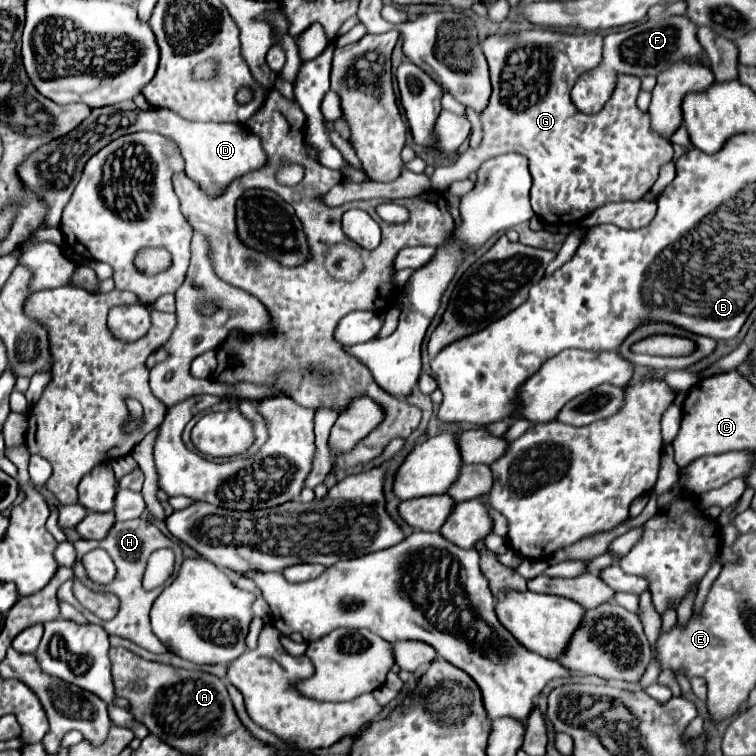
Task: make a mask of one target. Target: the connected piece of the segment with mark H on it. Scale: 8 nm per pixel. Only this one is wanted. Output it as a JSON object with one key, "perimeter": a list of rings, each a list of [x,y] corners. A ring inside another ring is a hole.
{"perimeter":[[[136,518],[136,520],[126,520],[126,522],[116,522],[116,524],[114,524],[114,526],[112,526],[112,528],[110,528],[110,532],[108,532],[108,536],[106,536],[106,538],[104,538],[104,540],[98,540],[98,542],[94,542],[94,540],[76,540],[76,542],[74,542],[74,548],[76,548],[76,554],[78,554],[78,556],[82,556],[82,554],[86,554],[86,552],[88,552],[88,550],[92,550],[92,548],[104,548],[104,550],[106,550],[106,552],[108,552],[108,554],[110,554],[110,556],[112,556],[112,560],[114,560],[114,564],[116,564],[116,570],[118,570],[118,574],[116,574],[116,578],[114,578],[114,582],[112,582],[112,584],[108,584],[108,586],[92,586],[92,584],[88,584],[88,586],[90,586],[90,588],[96,588],[96,590],[104,590],[104,592],[108,592],[108,594],[116,594],[116,596],[118,596],[118,600],[120,600],[120,610],[118,610],[118,614],[116,614],[116,616],[114,616],[114,618],[112,618],[112,620],[100,620],[100,618],[96,618],[96,616],[94,616],[94,614],[92,614],[92,612],[90,612],[90,610],[86,610],[86,608],[84,608],[84,606],[82,606],[82,604],[78,604],[78,600],[76,600],[76,598],[74,598],[74,594],[72,594],[72,580],[68,580],[68,582],[64,582],[64,584],[62,584],[62,586],[60,586],[60,590],[58,590],[58,598],[60,598],[60,600],[64,600],[64,602],[70,602],[70,604],[72,604],[72,606],[74,606],[74,608],[76,608],[76,610],[80,610],[80,612],[82,612],[82,614],[84,614],[84,616],[86,616],[86,618],[88,618],[88,622],[94,622],[94,624],[100,624],[100,626],[102,626],[102,628],[104,628],[104,630],[106,630],[106,632],[108,632],[108,634],[110,634],[110,636],[120,636],[120,638],[128,638],[128,640],[132,640],[132,642],[134,642],[134,644],[138,644],[138,646],[142,646],[142,648],[146,648],[146,650],[150,650],[150,652],[156,652],[156,654],[162,654],[162,652],[166,652],[166,646],[164,646],[164,644],[162,644],[162,642],[160,642],[160,640],[158,640],[158,638],[156,638],[156,636],[154,636],[154,634],[152,634],[152,630],[150,630],[150,620],[148,620],[148,614],[150,614],[150,608],[152,608],[152,602],[154,602],[154,600],[156,600],[156,596],[158,596],[158,594],[160,594],[160,592],[162,592],[162,586],[168,586],[168,584],[170,584],[170,582],[172,582],[172,580],[174,580],[174,576],[176,576],[176,572],[178,572],[178,568],[180,568],[180,564],[182,564],[182,560],[184,560],[184,556],[182,556],[182,550],[180,550],[180,546],[178,546],[178,544],[176,544],[176,542],[172,542],[172,540],[170,540],[170,538],[168,538],[168,536],[164,536],[164,534],[162,534],[162,532],[160,532],[160,530],[158,530],[158,528],[156,528],[156,526],[154,526],[154,524],[152,524],[152,522],[150,522],[150,520],[146,520],[146,518]],[[158,548],[172,548],[172,552],[174,552],[174,556],[176,556],[176,570],[174,570],[174,574],[172,574],[172,576],[170,576],[170,578],[168,578],[168,582],[166,582],[166,584],[162,584],[162,586],[160,586],[160,588],[154,588],[154,590],[144,590],[144,588],[142,588],[142,574],[144,574],[144,568],[146,568],[146,560],[148,560],[148,556],[150,556],[150,554],[152,554],[152,552],[154,552],[154,550],[158,550]]]}

